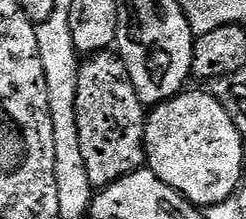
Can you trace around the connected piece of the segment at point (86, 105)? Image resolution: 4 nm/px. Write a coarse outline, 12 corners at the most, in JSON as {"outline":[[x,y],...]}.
{"outline":[[114,51],[79,65],[75,122],[102,190],[145,164],[145,106]]}

